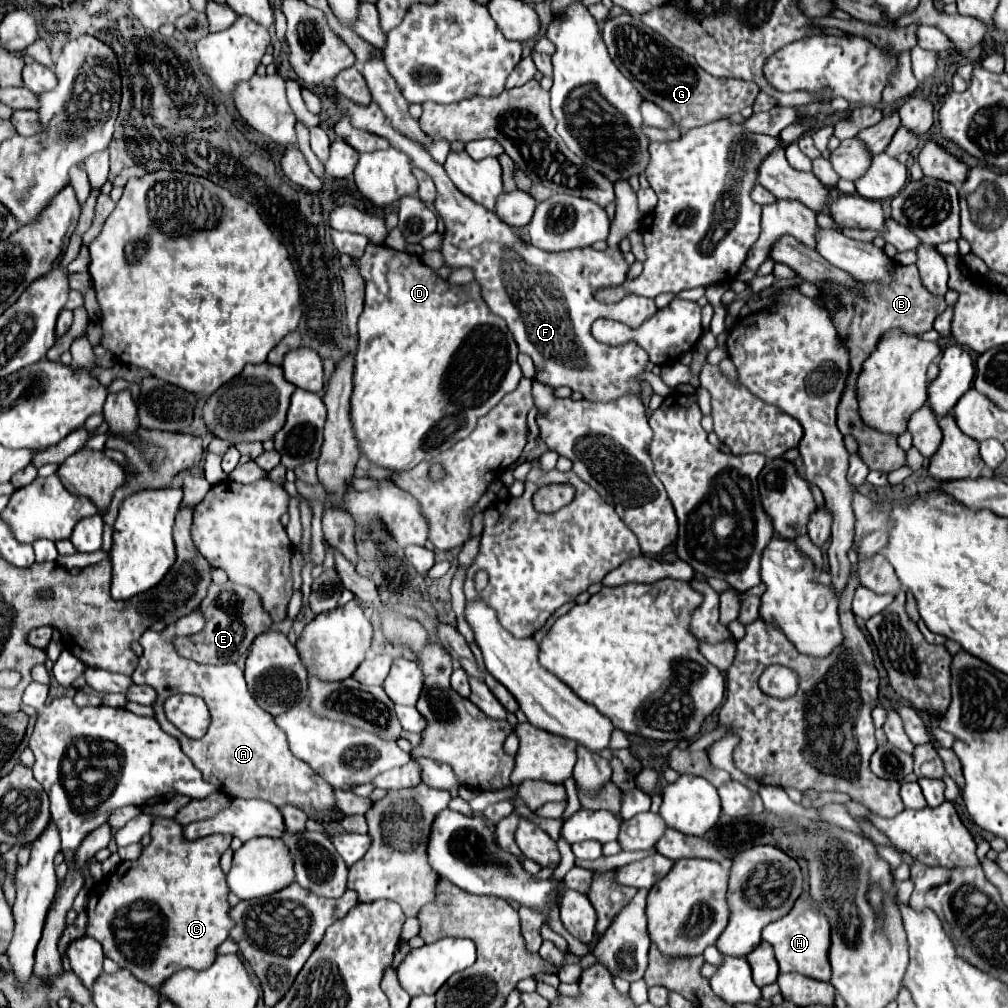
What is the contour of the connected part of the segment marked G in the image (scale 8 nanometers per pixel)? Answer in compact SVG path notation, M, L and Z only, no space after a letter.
M622 13L618 17L606 19L602 35L608 53L622 75L638 89L638 93L646 101L652 101L654 105L664 109L680 131L710 123L718 117L736 115L746 105L752 105L760 91L752 81L712 77L702 67L698 67L694 57L686 55L678 47L672 47L662 35L646 27L636 15Z

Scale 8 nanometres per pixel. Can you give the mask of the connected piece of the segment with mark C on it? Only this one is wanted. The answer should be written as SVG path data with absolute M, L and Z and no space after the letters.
M158 817L152 825L152 831L150 831L150 845L146 845L140 853L140 857L136 861L122 861L118 865L118 869L108 875L104 881L100 881L98 885L92 887L90 895L88 895L88 905L86 905L86 913L88 913L88 927L86 927L86 935L100 941L102 943L102 949L104 949L104 955L110 957L114 963L118 963L120 967L126 967L132 971L132 975L144 983L148 983L150 987L158 989L170 975L174 975L176 971L180 969L208 969L214 959L216 959L216 947L228 939L228 931L232 929L232 919L228 919L228 885L226 885L226 875L224 871L220 869L220 857L222 853L230 847L230 841L232 837L230 835L208 835L208 837L200 837L200 839L194 839L194 841L188 841L182 833L182 825L176 823L174 819L164 819L164 817Z

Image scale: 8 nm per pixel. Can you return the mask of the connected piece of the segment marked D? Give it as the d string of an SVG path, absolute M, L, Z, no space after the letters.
M368 243L364 255L358 259L358 271L366 283L366 301L364 301L364 313L360 315L360 321L358 321L358 353L356 353L356 367L354 367L354 393L352 393L352 425L354 425L356 439L360 443L360 449L374 465L380 465L380 467L386 467L392 471L408 471L408 469L416 467L420 461L424 461L424 459L430 461L432 457L436 457L442 451L456 445L460 439L468 437L474 431L476 421L482 415L486 415L506 393L510 393L518 385L518 381L522 379L520 365L516 363L518 347L516 347L516 341L514 341L512 333L508 331L504 319L494 315L488 309L488 305L484 303L484 299L480 295L480 285L476 281L466 283L466 285L452 285L446 279L442 279L434 269L424 265L418 257L414 257L406 251L390 249L388 245L374 245L374 243Z

